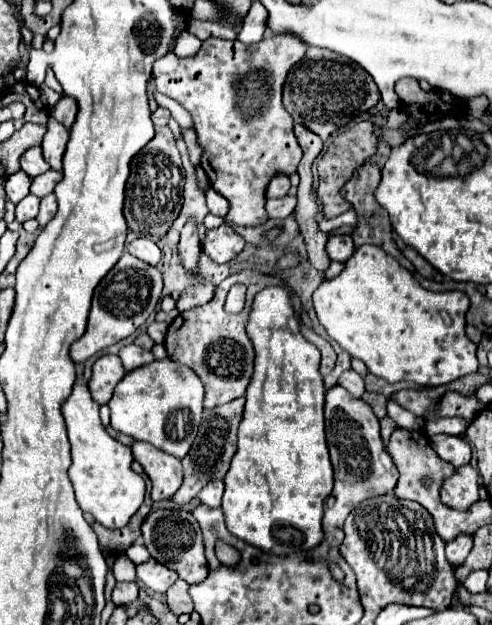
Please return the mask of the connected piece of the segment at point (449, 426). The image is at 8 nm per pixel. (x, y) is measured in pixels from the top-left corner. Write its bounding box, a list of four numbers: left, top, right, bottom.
[427,417,469,435]

